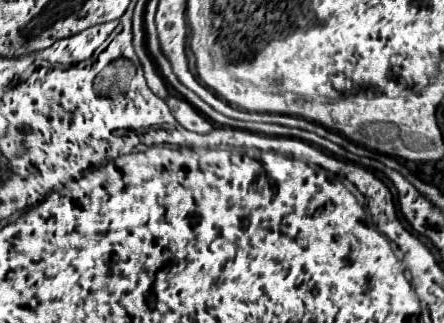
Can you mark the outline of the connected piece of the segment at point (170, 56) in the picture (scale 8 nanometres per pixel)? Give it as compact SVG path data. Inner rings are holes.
M155 20L155 26L157 26L157 34L159 34L159 44L161 44L161 50L163 50L163 54L167 56L167 60L171 62L175 76L181 80L181 84L185 84L189 90L193 90L199 98L203 98L205 102L209 102L209 104L211 104L217 112L221 112L221 114L225 114L225 116L229 116L229 118L237 118L237 120L275 123L284 126L287 125L289 127L301 128L299 130L304 129L311 131L309 130L311 122L302 118L280 114L250 113L245 112L245 110L237 110L237 108L229 106L229 104L227 104L225 100L221 100L217 94L213 94L211 90L207 90L205 86L201 86L201 84L199 84L199 80L197 80L197 78L189 72L189 66L187 66L187 56L185 56L185 40L187 40L187 26L185 26L185 20Z

